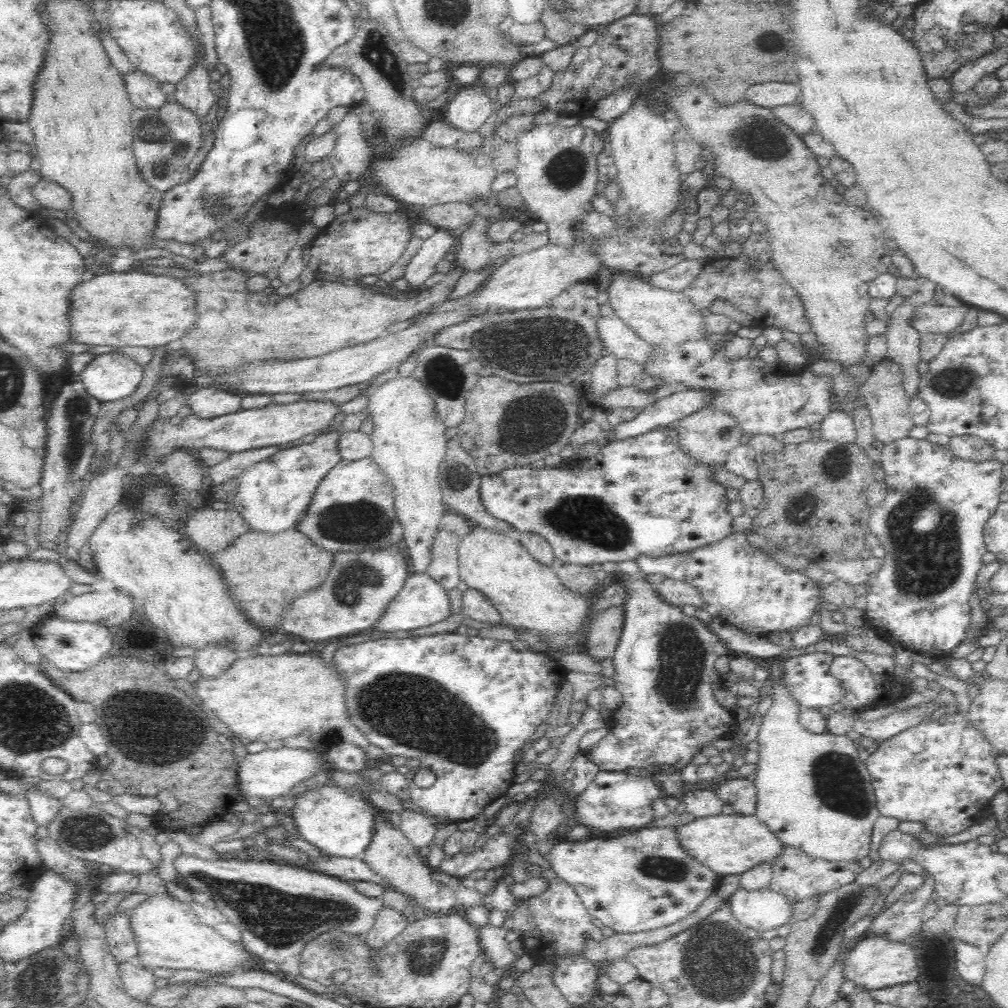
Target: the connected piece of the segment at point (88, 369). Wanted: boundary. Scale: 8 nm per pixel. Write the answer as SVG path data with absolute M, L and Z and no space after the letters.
M119 351L97 355L79 374L87 393L100 402L131 395L143 379L143 366Z

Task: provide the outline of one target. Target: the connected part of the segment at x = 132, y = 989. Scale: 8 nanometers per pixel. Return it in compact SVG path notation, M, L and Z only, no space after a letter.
M133 960L119 963L118 977L128 996L138 1001L146 1001L158 990L152 970L143 968Z

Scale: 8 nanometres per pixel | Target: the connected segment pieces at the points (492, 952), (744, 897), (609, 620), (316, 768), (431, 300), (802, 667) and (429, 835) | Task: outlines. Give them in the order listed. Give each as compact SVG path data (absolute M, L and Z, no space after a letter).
M490 923L478 928L479 942L481 949L487 955L487 961L494 968L512 965L514 960L513 952L510 950L509 942L506 940L506 930L503 927L496 928Z
M739 888L726 900L738 922L758 933L778 931L780 927L796 921L794 903L785 894L769 888L757 891Z
M623 605L610 606L593 617L583 641L585 653L596 661L612 657L623 631L624 619Z
M281 746L275 749L264 749L256 754L248 753L245 759L239 764L238 782L246 796L259 796L266 801L270 801L276 796L286 795L296 786L304 783L310 777L318 774L320 770L330 775L332 768L325 767L325 758L320 757L320 753L299 747Z
M454 264L453 268L445 273L445 277L429 289L423 289L421 292L417 292L414 295L405 296L405 298L395 298L386 297L386 294L374 294L366 286L360 285L349 285L346 283L339 283L338 281L328 281L322 282L320 280L313 281L306 288L301 291L297 291L294 295L289 297L280 297L274 290L266 290L264 292L248 293L246 291L246 280L248 280L248 275L242 273L242 271L234 271L230 268L222 269L221 271L216 271L215 273L208 275L200 275L198 277L185 278L185 283L195 292L196 295L196 312L198 315L197 321L195 322L195 327L184 337L177 345L183 350L183 354L192 358L194 363L191 366L197 366L197 368L205 368L209 374L218 374L218 372L226 372L226 370L234 370L236 366L240 364L246 364L246 362L256 362L256 360L280 360L280 359L296 359L296 358L312 358L317 356L324 356L335 350L344 348L345 346L356 346L359 344L364 344L374 340L375 338L380 338L386 333L387 328L394 323L414 319L419 317L423 313L426 313L431 307L441 304L448 298L448 294L452 292L452 288L457 283L457 280L466 272L464 267L456 266Z
M815 651L792 656L782 662L784 675L781 680L784 681L791 696L801 704L802 708L817 708L826 711L844 698L846 691L842 683L828 671L834 657L829 652Z
M402 809L398 813L401 820L399 829L416 850L432 842L437 828L430 818L409 809Z

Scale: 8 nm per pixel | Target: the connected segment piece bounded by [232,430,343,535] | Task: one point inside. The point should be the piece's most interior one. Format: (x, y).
(273, 496)

